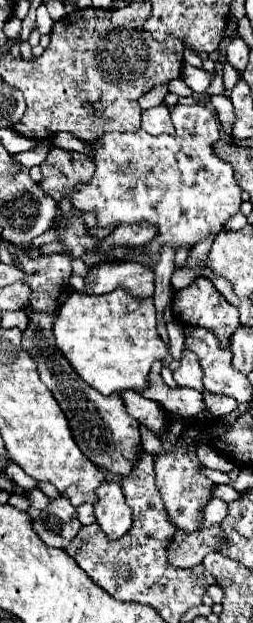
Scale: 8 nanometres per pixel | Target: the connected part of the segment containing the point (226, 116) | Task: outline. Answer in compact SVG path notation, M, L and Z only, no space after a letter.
M212 96L210 102L212 102L212 108L214 108L214 112L216 112L216 118L218 118L222 130L224 130L226 134L230 134L230 132L232 132L232 124L234 124L234 120L236 120L236 116L234 116L234 106L232 106L230 98L228 98L228 96Z

